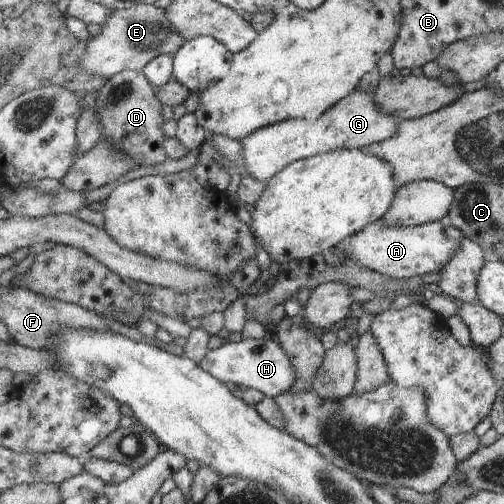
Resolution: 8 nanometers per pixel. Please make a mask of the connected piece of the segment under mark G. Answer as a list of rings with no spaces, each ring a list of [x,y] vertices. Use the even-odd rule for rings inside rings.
[[[355,89],[314,121],[289,119],[259,128],[239,140],[247,176],[266,183],[289,163],[334,150],[361,149],[395,136],[398,119],[375,110],[372,93]]]

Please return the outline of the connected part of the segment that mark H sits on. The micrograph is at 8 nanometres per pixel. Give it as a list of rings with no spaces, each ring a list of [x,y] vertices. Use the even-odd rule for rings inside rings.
[[[271,335],[260,339],[242,339],[239,342],[222,343],[214,349],[208,349],[197,365],[223,384],[231,383],[240,388],[255,389],[263,396],[271,398],[286,393],[289,386],[293,384],[293,376],[295,376],[291,361],[282,351],[278,341]]]

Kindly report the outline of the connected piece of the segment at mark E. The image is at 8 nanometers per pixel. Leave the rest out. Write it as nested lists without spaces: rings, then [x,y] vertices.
[[[153,5],[113,11],[99,34],[87,41],[87,52],[82,58],[83,72],[106,79],[113,78],[123,71],[142,72],[144,67],[158,56],[174,56],[186,42],[171,21],[167,20],[166,12]]]

